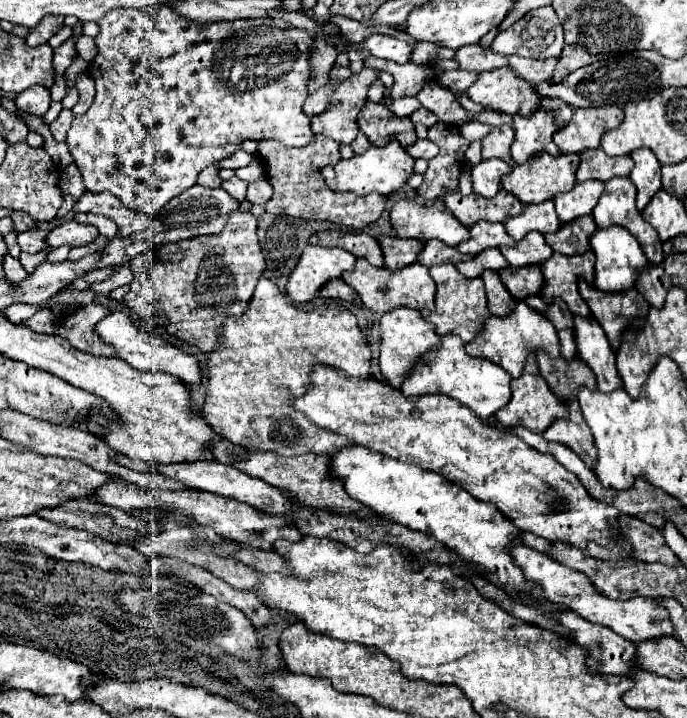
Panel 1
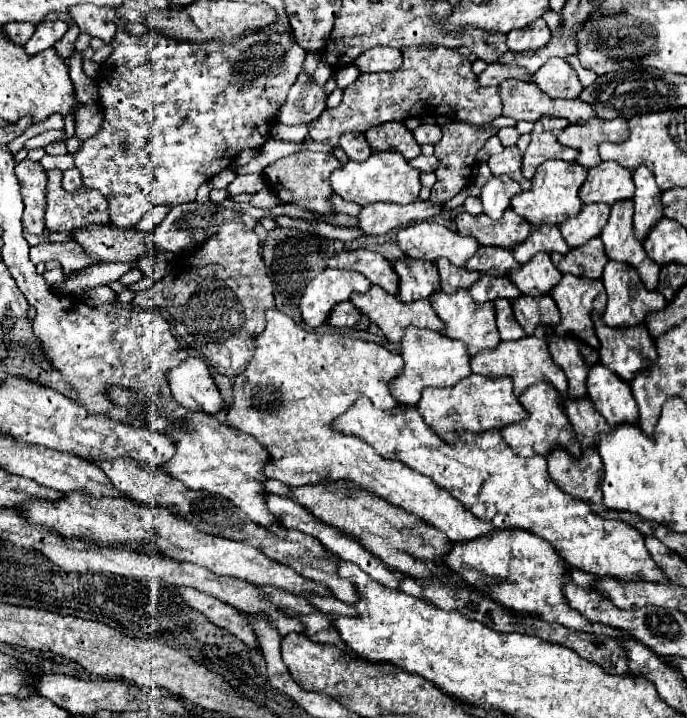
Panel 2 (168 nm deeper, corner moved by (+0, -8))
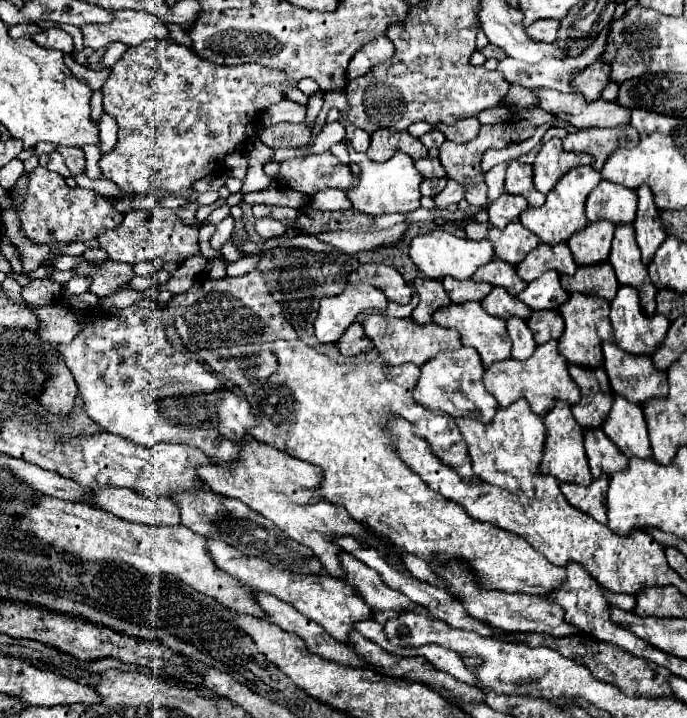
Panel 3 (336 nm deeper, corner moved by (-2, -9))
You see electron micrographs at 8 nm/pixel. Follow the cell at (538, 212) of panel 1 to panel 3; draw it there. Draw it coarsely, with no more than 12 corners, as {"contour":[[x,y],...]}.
{"contour":[[540,242],[518,266],[530,282],[546,270],[574,274],[568,244]]}

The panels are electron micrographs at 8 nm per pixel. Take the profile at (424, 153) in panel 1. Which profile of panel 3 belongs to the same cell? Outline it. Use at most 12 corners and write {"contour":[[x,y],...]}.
{"contour":[[416,160],[416,168],[424,178],[442,178],[440,160]]}

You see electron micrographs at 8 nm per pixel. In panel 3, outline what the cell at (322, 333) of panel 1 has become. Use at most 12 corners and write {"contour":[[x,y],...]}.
{"contour":[[274,340],[248,434],[320,466],[316,492],[422,560],[544,596],[564,578],[400,462],[410,420],[474,478],[416,364]]}

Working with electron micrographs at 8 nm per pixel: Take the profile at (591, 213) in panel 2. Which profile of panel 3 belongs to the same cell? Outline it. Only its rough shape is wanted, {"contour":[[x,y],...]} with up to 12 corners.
{"contour":[[590,222],[568,238],[578,264],[608,258],[612,222]]}

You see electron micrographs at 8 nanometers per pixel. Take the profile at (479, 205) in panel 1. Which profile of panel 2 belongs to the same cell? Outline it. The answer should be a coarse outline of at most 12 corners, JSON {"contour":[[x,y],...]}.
{"contour":[[512,209],[502,223],[484,213],[458,213],[456,229],[480,245],[514,249],[530,235],[530,223]]}

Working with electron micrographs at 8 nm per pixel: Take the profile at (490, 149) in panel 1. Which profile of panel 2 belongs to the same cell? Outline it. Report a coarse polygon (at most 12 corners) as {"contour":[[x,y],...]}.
{"contour":[[516,145],[492,155],[492,175],[508,175],[522,191],[530,181],[522,177],[522,153]]}

